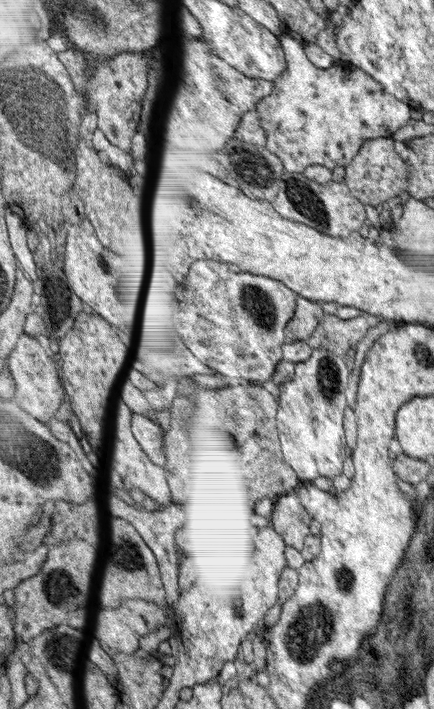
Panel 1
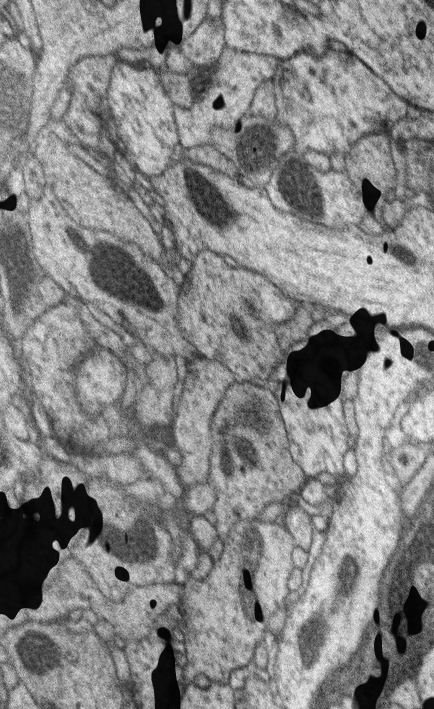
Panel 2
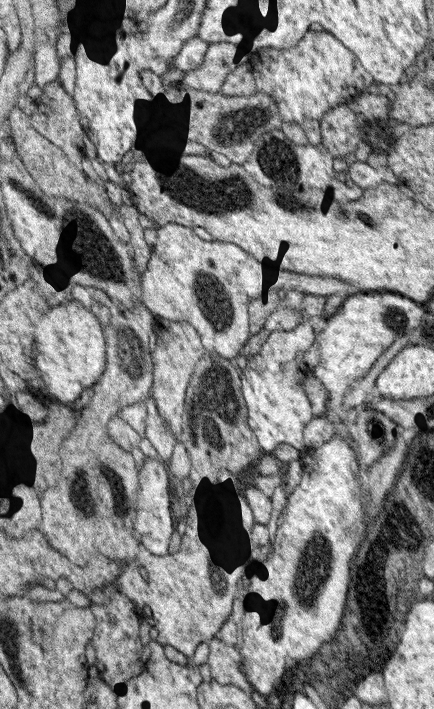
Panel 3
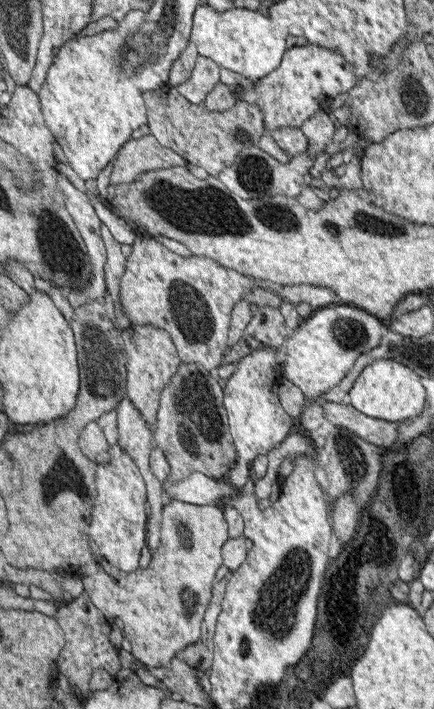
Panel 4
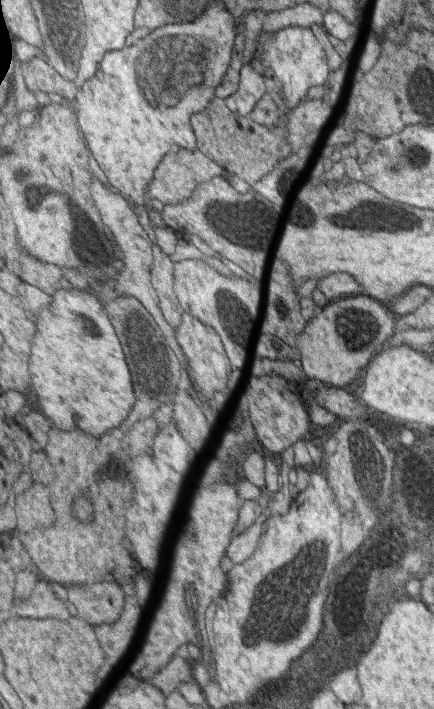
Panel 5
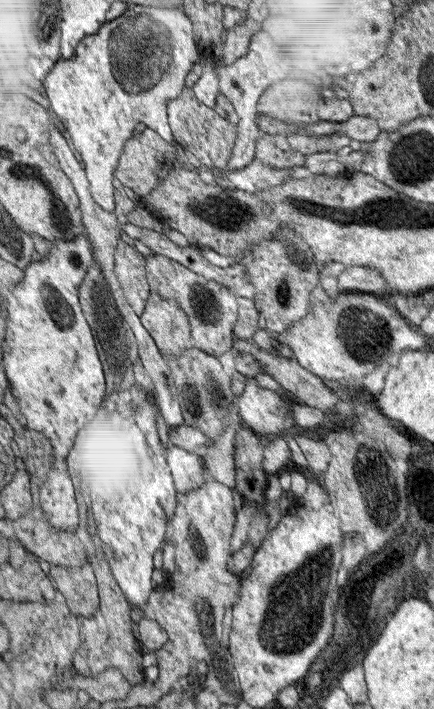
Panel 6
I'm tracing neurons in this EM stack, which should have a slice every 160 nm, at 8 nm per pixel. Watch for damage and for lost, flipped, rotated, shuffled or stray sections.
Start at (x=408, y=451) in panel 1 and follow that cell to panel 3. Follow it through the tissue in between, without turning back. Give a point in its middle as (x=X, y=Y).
(x=415, y=372)

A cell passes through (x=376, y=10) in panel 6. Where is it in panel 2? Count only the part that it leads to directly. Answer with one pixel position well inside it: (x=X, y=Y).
(x=327, y=103)

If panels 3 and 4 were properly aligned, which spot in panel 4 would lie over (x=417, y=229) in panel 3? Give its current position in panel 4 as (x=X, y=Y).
(x=393, y=249)

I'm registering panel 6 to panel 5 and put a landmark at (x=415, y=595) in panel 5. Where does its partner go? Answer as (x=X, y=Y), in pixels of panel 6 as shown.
(x=431, y=598)

